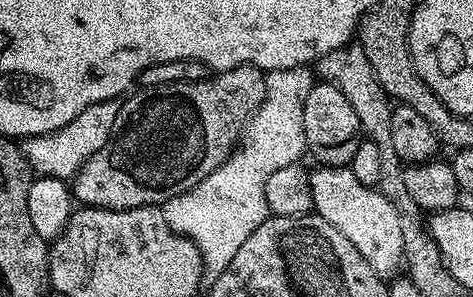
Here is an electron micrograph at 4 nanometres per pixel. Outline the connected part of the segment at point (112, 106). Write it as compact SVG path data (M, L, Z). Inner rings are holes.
M119 99L107 100L98 104L91 104L74 118L74 122L51 132L46 136L29 136L23 141L24 157L32 167L36 176L53 176L65 182L71 181L80 171L84 163L98 150L108 146L113 139L114 122L120 113Z

